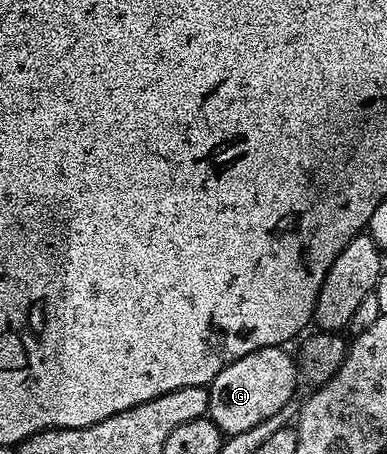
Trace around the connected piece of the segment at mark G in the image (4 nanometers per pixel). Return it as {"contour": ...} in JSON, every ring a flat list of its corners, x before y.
{"contour":[[276,345,263,347,259,351,251,351,251,355,243,355,235,359,207,387,209,391,209,420,219,427,222,435,247,431,255,427,255,423,263,423,270,415,275,415,284,405,294,400,293,392,299,386,299,365,289,354,288,348]]}

